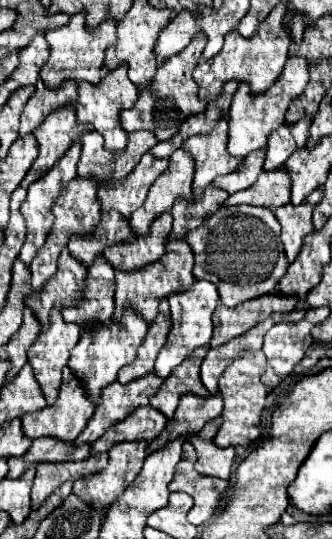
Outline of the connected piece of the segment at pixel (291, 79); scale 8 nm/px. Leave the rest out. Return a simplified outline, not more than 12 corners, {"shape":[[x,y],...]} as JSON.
{"shape":[[289,57],[271,89],[239,85],[229,109],[229,153],[265,149],[309,81]]}

